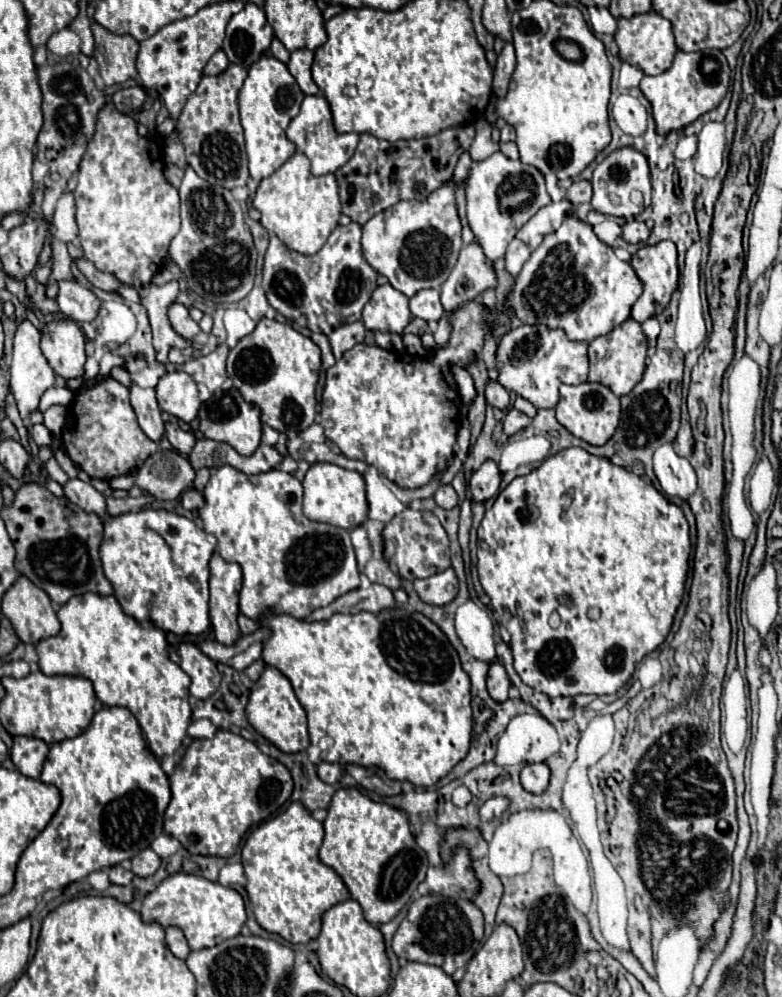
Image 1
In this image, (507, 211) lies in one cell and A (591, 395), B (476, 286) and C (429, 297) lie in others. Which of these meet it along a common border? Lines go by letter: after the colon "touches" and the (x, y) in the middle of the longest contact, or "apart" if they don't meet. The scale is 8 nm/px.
A: apart
B: touches (481, 249)
C: apart

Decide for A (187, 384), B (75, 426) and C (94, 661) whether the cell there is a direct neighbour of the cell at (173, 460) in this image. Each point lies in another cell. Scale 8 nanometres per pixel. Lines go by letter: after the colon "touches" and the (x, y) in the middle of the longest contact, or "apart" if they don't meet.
A: apart
B: touches (147, 458)
C: apart

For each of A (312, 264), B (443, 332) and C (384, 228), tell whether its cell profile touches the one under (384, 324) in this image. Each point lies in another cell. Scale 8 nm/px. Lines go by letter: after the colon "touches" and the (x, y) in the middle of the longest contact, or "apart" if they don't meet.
A: touches (366, 302)
B: apart
C: touches (398, 290)

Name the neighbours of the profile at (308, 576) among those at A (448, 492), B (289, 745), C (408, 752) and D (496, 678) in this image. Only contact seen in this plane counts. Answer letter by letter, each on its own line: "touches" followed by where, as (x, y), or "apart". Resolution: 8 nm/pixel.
A: apart
B: apart
C: touches (280, 612)
D: apart

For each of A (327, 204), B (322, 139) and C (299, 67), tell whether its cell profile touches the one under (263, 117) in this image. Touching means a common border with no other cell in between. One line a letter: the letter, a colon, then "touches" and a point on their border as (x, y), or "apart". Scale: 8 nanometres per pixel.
A: touches (278, 168)
B: touches (289, 123)
C: touches (295, 79)

